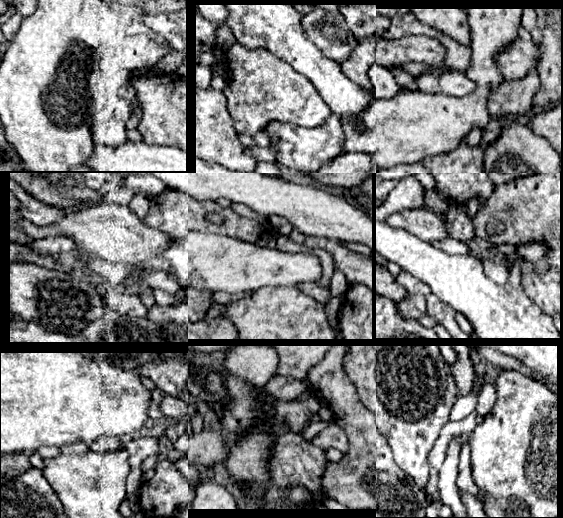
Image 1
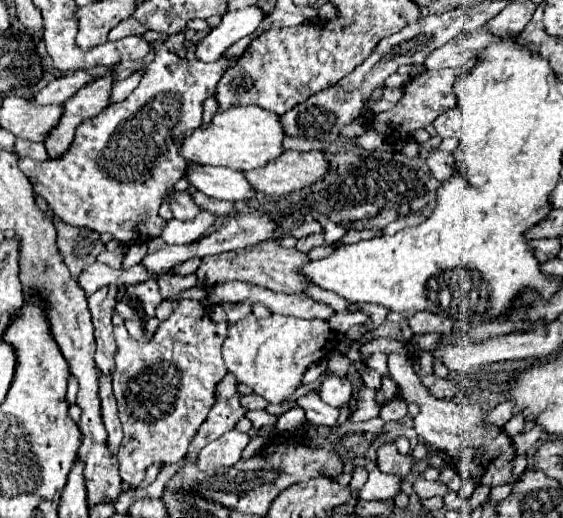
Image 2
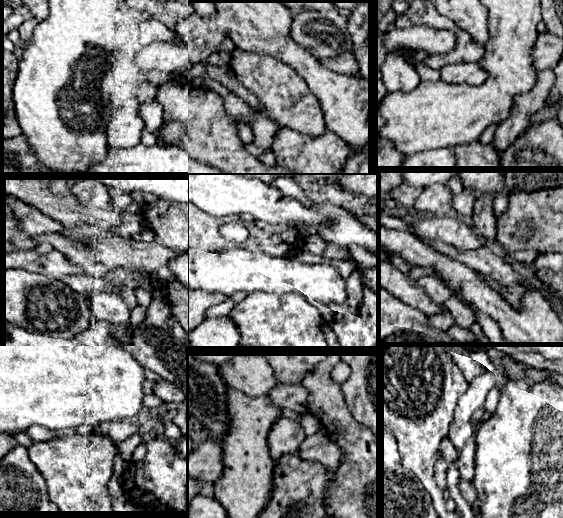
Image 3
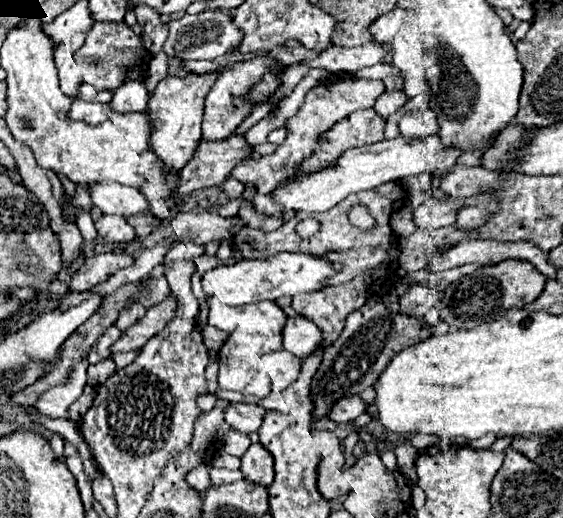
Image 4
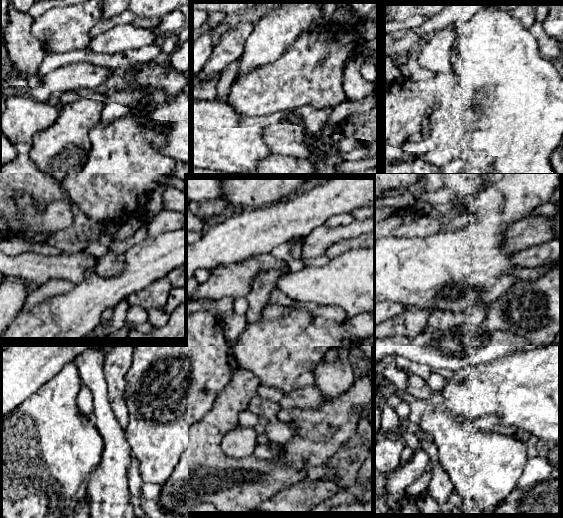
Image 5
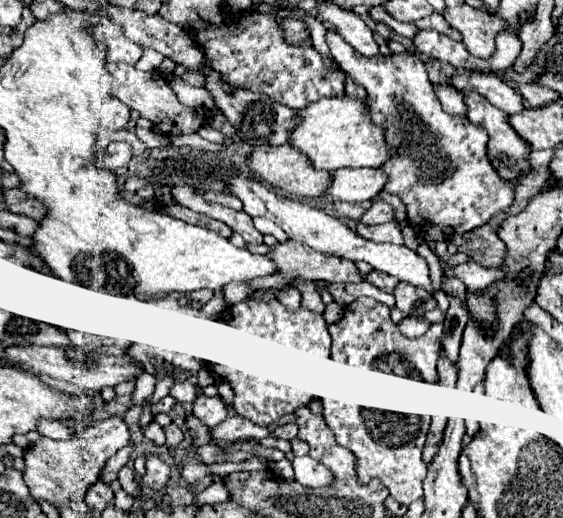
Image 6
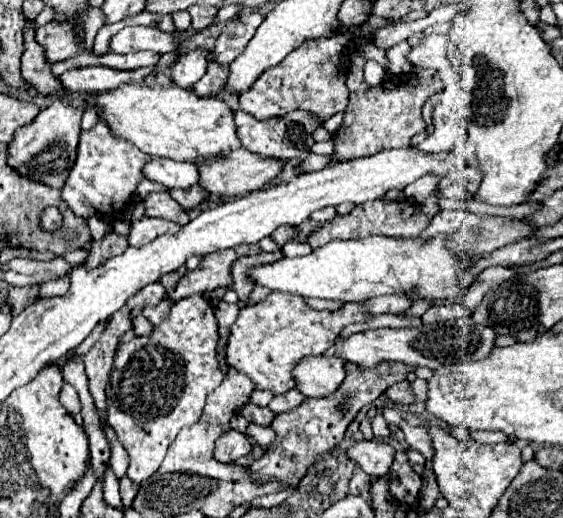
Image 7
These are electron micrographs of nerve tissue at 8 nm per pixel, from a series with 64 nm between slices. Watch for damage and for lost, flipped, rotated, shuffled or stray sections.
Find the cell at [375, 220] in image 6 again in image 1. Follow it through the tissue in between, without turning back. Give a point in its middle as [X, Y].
[407, 194]

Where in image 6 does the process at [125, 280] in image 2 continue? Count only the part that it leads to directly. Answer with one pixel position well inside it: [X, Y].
[474, 277]

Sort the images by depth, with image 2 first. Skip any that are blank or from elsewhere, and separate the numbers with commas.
2, 6, 5, 7, 1, 3, 4

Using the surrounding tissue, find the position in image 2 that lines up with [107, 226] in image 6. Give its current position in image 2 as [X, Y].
[453, 245]

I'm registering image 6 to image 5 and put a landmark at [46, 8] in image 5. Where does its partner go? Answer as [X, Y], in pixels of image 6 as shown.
[509, 19]

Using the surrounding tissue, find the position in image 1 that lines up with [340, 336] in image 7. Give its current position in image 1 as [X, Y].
[218, 329]

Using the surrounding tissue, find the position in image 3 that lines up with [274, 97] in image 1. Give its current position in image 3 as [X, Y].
[269, 100]

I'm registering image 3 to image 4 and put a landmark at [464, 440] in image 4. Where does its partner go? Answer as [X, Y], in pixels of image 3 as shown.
[65, 433]

